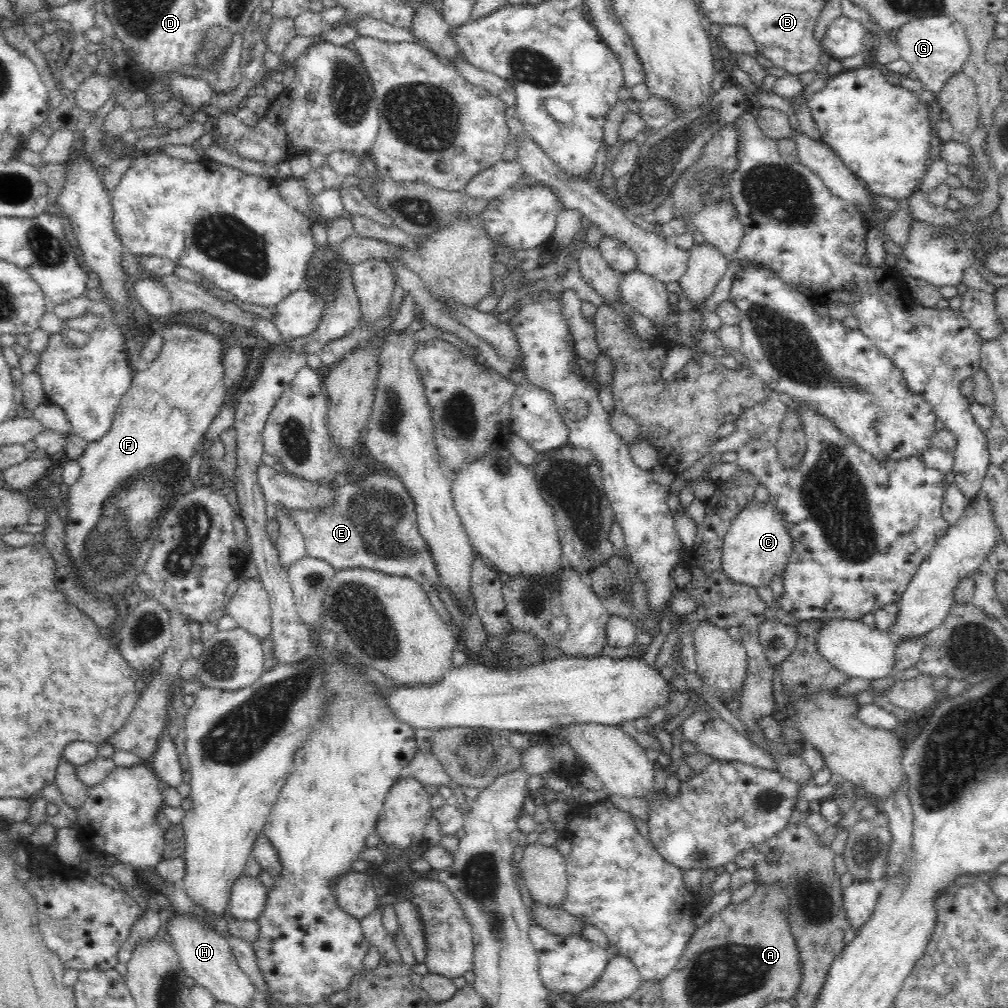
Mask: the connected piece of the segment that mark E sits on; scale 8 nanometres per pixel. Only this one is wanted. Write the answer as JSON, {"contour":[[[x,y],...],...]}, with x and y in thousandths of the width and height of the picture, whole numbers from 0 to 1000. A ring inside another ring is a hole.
{"contour":[[[369,457],[361,471],[351,477],[339,475],[331,485],[329,498],[319,506],[287,506],[287,513],[303,534],[306,552],[327,559],[332,565],[356,562],[404,572],[425,588],[440,583],[461,608],[465,601],[451,593],[447,583],[438,580],[427,543],[416,527],[411,495],[394,472]]]}

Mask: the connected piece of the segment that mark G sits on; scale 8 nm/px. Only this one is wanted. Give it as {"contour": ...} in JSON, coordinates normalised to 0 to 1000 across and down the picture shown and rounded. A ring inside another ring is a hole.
{"contour":[[[940,15],[905,19],[889,30],[886,40],[890,43],[894,58],[903,64],[903,74],[928,93],[935,89],[944,73],[954,69],[962,54],[956,27]]]}

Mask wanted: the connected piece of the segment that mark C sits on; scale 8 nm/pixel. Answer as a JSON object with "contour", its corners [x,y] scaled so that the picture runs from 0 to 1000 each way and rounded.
{"contour":[[[744,496],[726,516],[716,541],[716,562],[722,574],[750,584],[764,581],[769,572],[778,573],[783,552],[786,550],[786,533],[781,518],[765,496]]]}

